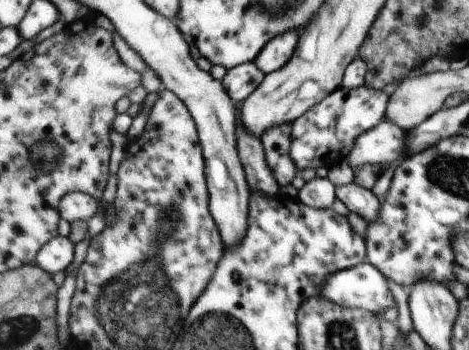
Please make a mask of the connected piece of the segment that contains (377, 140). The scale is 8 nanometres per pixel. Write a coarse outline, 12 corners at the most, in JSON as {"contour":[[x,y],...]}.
{"contour":[[384,118],[355,138],[347,163],[382,168],[370,192],[385,197],[406,158],[406,133]]}

